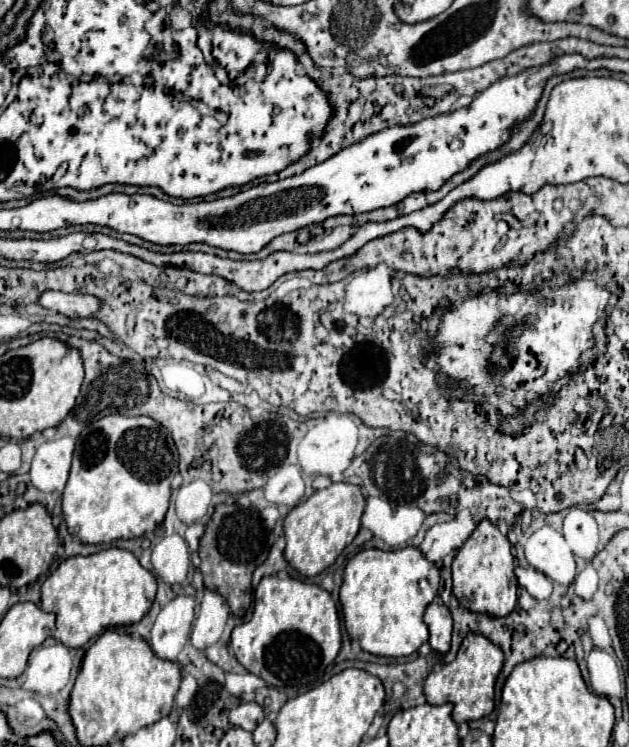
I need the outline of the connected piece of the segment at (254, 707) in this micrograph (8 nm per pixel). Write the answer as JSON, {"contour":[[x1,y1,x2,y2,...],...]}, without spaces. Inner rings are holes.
{"contour":[[240,703,228,715,232,727,240,727,246,731,254,731,262,719,264,719,264,709,258,703]]}

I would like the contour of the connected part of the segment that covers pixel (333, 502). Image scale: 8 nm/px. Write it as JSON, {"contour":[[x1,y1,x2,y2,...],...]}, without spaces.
{"contour":[[332,483,328,489,314,491,310,499,294,507,284,519,284,559,304,577,314,577,330,567,336,557,352,543,360,529,360,517,364,511,364,495,358,485]]}

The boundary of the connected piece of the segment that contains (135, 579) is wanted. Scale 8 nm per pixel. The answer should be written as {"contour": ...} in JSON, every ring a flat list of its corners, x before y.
{"contour":[[106,549,88,557,68,557,42,583,42,609,56,615,54,639,66,647,84,647,108,627,138,623,156,595,156,579,124,549]]}

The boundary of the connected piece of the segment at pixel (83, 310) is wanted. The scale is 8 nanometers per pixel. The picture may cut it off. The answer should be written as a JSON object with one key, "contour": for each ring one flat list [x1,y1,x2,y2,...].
{"contour":[[44,291,36,303,44,309,58,311,66,315,68,319,76,317,90,317,94,315,94,309,98,309,98,299,90,295,78,295,78,293,60,293,60,291]]}

